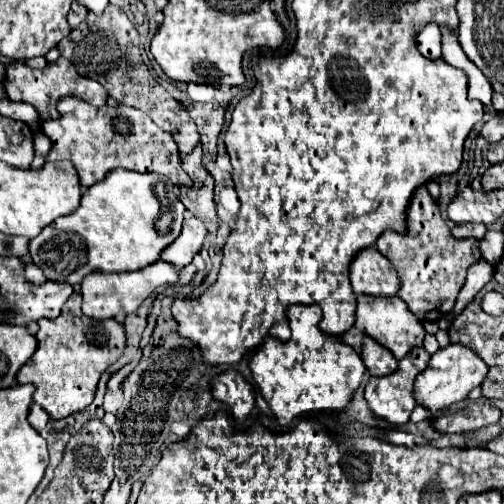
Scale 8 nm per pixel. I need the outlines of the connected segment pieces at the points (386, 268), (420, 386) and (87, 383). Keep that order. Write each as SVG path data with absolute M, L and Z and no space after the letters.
M374 246L364 248L354 256L350 264L350 282L356 294L370 296L396 296L400 288L392 262Z
M448 344L446 348L434 352L428 366L416 376L416 400L424 404L432 414L438 414L454 402L464 400L472 388L482 384L486 372L488 364L484 364L484 360L474 350L460 344Z
M72 294L68 298L68 312L64 310L54 320L40 320L38 326L38 350L36 354L20 368L18 382L20 384L34 384L34 402L44 408L50 418L60 420L74 412L84 410L92 404L96 384L102 372L114 364L126 348L126 332L124 326L114 320L104 320L94 328L76 328L72 326L72 306L80 306L80 296Z

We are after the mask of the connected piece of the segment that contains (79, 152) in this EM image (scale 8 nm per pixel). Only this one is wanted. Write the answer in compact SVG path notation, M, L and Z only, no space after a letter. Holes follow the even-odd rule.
M60 98L58 120L42 122L42 132L52 140L52 150L46 156L48 162L70 160L78 172L82 186L92 186L100 182L106 172L114 168L128 168L136 172L156 172L172 180L172 184L188 184L188 174L182 170L180 156L172 134L164 132L156 122L144 112L128 106L102 106L94 108L78 98ZM118 120L126 120L130 126L128 134L116 130Z

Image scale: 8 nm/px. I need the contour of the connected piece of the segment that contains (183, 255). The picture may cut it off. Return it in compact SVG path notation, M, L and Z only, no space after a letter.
M188 216L184 220L184 228L182 228L180 236L176 238L176 242L172 242L168 248L162 250L160 258L164 262L172 264L176 270L180 270L192 262L194 254L200 252L200 248L204 244L204 236L206 236L204 224L196 216Z

